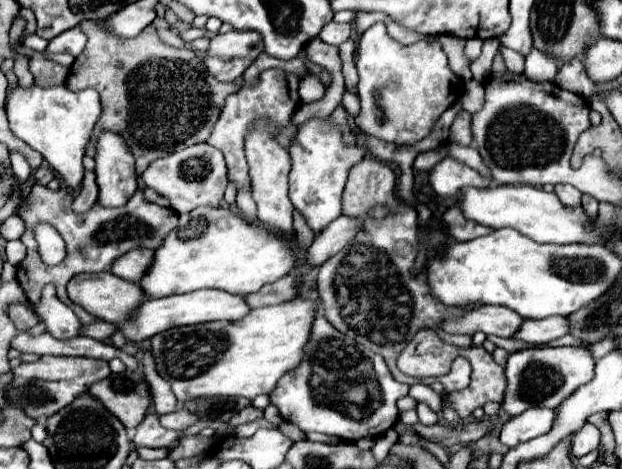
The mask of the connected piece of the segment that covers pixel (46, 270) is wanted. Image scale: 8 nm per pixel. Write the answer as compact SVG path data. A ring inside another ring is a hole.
M39 183L33 185L31 195L29 195L29 207L19 213L21 219L27 225L25 233L21 235L21 241L27 247L27 257L17 267L17 279L19 279L21 287L25 289L27 299L31 303L39 303L43 287L47 283L53 283L55 289L57 289L57 297L77 313L77 317L81 319L83 325L91 325L91 323L97 321L97 317L87 313L81 305L73 303L69 299L69 295L67 295L67 283L71 281L71 277L79 275L79 273L109 271L111 265L123 253L127 253L131 249L137 249L137 247L157 249L163 243L163 239L169 235L169 231L173 231L177 227L177 211L159 207L155 203L147 203L143 199L143 191L141 189L137 189L123 207L115 207L115 209L113 207L103 207L103 205L95 203L89 211L75 213L71 209L73 199L75 197L69 191L51 191L49 187L39 185ZM41 221L53 225L59 231L59 235L63 237L65 245L67 245L67 255L65 255L65 259L59 265L53 265L53 267L45 265L39 259L37 249L33 249L33 227L37 223L41 223Z

